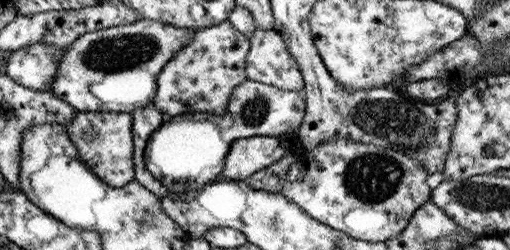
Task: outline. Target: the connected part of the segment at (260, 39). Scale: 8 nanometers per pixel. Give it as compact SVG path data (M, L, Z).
M256 27L250 35L245 73L248 80L263 82L279 89L302 91L304 88L300 67L286 48L282 35L274 28Z

